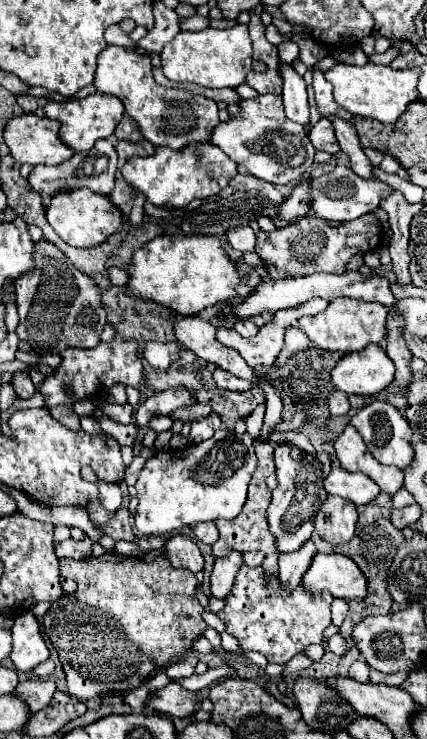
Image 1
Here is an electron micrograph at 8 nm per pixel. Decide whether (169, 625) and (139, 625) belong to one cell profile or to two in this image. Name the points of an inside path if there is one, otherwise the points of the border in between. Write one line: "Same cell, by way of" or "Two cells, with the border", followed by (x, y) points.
Same cell, by way of (154, 620)

